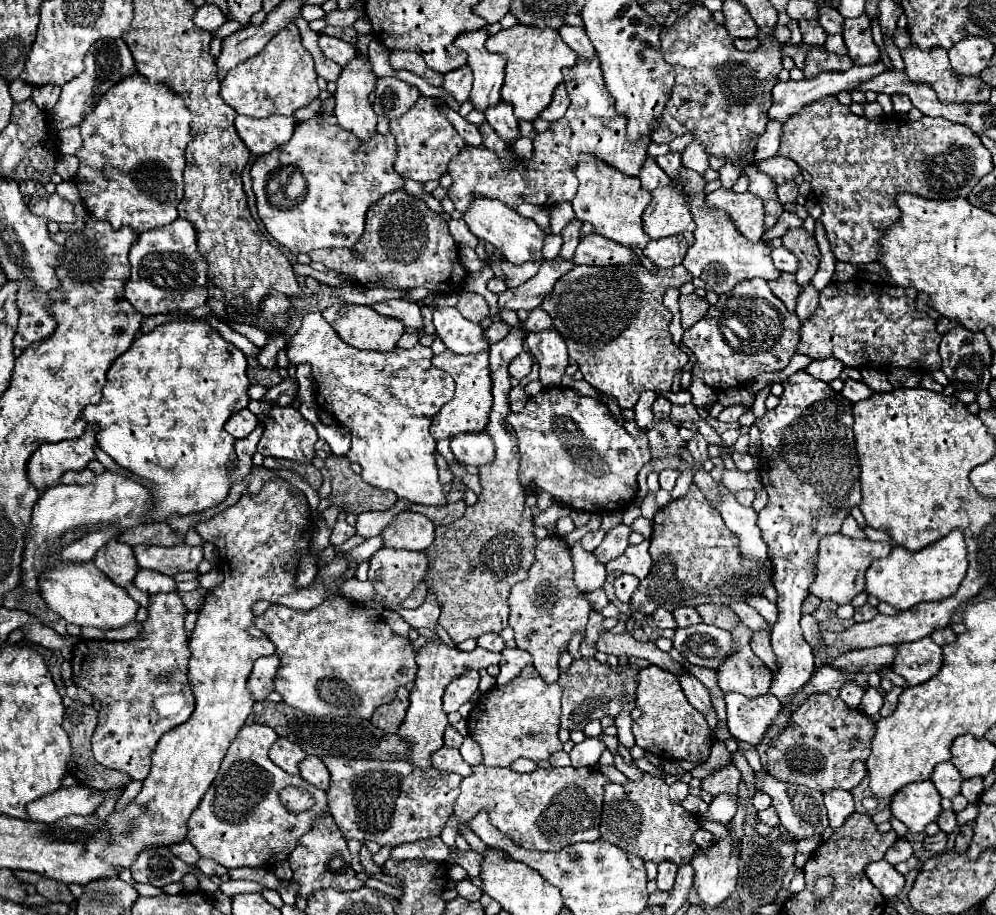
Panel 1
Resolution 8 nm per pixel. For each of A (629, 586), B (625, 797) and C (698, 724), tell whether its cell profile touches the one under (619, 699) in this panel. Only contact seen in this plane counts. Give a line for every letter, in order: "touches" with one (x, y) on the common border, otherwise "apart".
A: apart
B: apart
C: touches (637, 682)

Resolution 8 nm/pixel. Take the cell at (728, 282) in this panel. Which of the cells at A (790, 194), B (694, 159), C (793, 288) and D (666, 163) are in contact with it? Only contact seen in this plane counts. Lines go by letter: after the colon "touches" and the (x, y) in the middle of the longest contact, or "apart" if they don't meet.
A: apart
B: touches (692, 169)
C: touches (776, 278)
D: touches (679, 173)

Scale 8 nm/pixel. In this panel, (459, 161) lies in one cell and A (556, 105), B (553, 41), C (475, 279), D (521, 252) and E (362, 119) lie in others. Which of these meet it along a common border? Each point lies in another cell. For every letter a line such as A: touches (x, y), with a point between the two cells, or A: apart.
A: touches (567, 105)
B: touches (568, 68)
C: apart
D: touches (489, 198)
E: apart

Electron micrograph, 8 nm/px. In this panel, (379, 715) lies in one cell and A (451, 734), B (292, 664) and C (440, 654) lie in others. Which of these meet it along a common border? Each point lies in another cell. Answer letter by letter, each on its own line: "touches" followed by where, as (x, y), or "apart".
A: apart
B: touches (388, 702)
C: touches (405, 712)

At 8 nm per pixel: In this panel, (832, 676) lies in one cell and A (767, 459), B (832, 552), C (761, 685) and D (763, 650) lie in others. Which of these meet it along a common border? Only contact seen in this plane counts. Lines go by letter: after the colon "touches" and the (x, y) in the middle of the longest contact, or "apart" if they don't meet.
A: touches (801, 689)
B: apart
C: apart
D: apart

